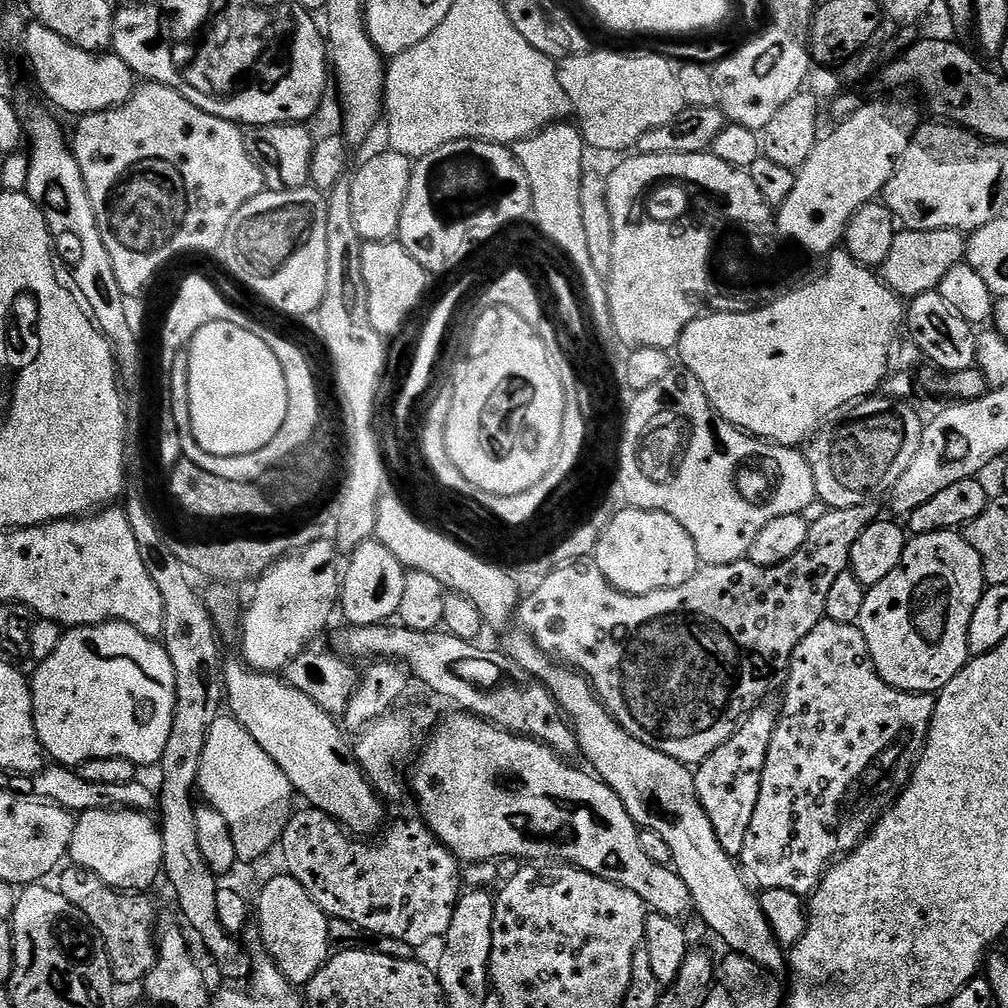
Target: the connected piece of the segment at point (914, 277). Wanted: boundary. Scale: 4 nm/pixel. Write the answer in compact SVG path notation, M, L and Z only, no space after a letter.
M952 228L942 230L900 230L897 231L894 242L890 246L890 254L886 254L884 263L879 265L878 272L895 296L911 298L918 294L935 292L940 287L942 278L954 270L954 266L965 263L966 260L966 236L963 232L955 232Z

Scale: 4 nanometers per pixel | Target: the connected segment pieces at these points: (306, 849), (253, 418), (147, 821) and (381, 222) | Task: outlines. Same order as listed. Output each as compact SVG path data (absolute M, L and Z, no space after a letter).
M304 806L301 812L296 810L289 815L278 848L284 851L287 875L300 883L329 918L354 922L366 934L373 932L373 937L394 938L420 950L423 944L439 941L450 930L450 918L454 918L456 903L462 895L462 864L423 819L415 819L409 824L394 825L388 833L385 831L381 844L368 844L372 842L353 838L343 824L322 810Z
M210 322L206 326L202 326L202 330L198 330L198 334L194 334L191 344L186 349L192 433L198 446L202 446L202 450L207 450L210 454L245 456L254 450L262 450L262 446L266 446L266 442L270 442L270 438L274 438L274 434L278 434L278 430L282 430L282 422L286 422L288 399L286 398L286 378L282 374L282 366L278 362L274 350L270 350L270 346L266 346L266 342L262 342L259 331L251 332L250 328L248 326L230 326L230 322Z
M118 808L103 812L102 810L94 810L93 812L85 812L76 821L76 829L74 830L74 838L72 839L72 846L70 849L70 860L77 868L85 868L86 871L94 873L98 878L102 878L102 882L106 882L111 888L117 889L121 892L130 892L133 894L144 894L149 890L148 887L155 882L156 879L161 879L162 869L164 863L162 862L162 834L158 827L157 821L151 815L134 812L126 808Z
M391 150L383 151L384 152L378 153L377 156L370 157L369 160L357 170L356 177L351 177L350 180L352 186L352 189L350 190L350 206L354 206L354 226L358 226L358 234L360 235L360 239L364 242L369 240L390 240L393 239L397 233L399 233L400 219L402 218L402 206L406 202L406 194L410 190L410 178L412 177L412 170L414 167L413 157L403 156L402 154L398 154L397 152L393 152Z

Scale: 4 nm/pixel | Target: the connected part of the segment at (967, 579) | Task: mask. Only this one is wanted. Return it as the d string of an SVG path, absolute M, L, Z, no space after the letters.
M959 531L931 532L912 536L902 554L902 562L882 582L864 593L858 626L866 638L870 658L878 674L891 688L903 692L938 694L954 679L970 659L968 631L974 606L982 598L986 585L982 574L982 558Z

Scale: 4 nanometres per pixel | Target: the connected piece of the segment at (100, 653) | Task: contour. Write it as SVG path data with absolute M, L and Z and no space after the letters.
M91 624L81 628L68 628L61 635L58 650L50 654L50 658L39 661L35 665L36 673L31 673L32 701L34 702L34 726L38 730L38 738L42 742L45 753L52 756L57 765L79 766L94 758L126 758L131 764L159 765L162 750L166 750L166 742L170 739L170 730L174 726L174 706L176 705L176 683L174 682L174 666L170 662L170 654L166 654L163 643L159 639L142 634L129 624Z

